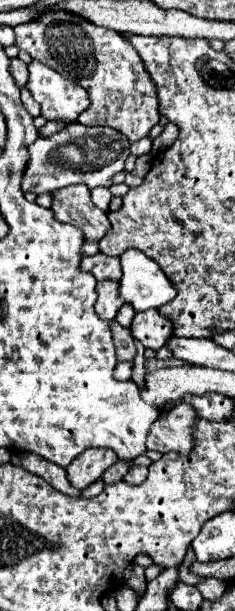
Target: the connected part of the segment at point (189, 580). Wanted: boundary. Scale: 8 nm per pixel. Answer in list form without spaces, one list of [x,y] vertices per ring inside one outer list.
[[[179,566],[178,567],[179,580],[192,586],[196,586],[200,582],[204,581],[204,577],[193,574],[189,567]]]

